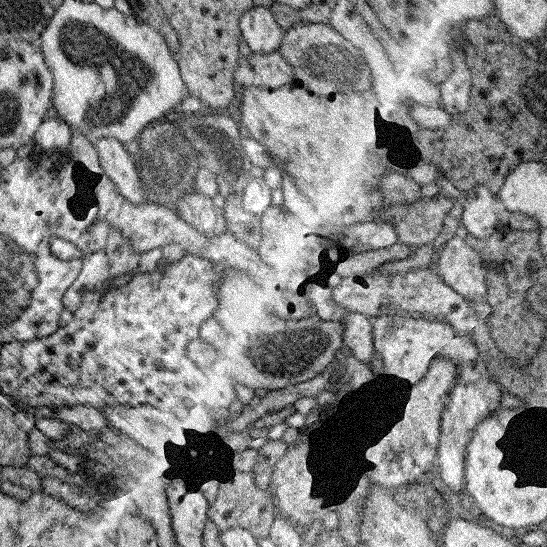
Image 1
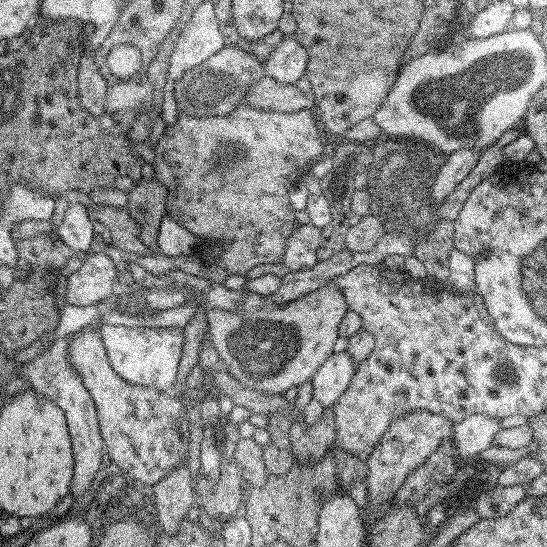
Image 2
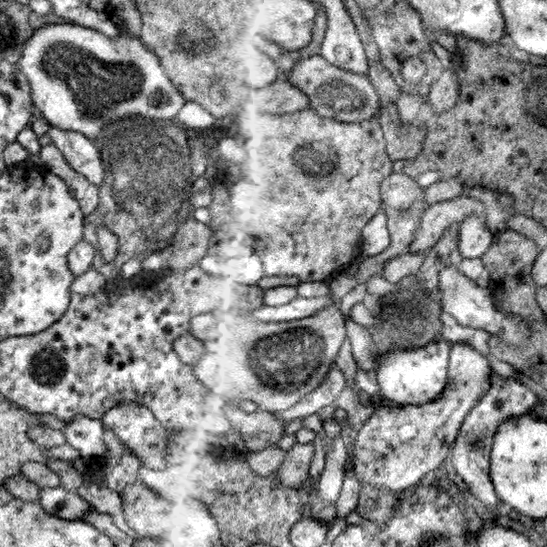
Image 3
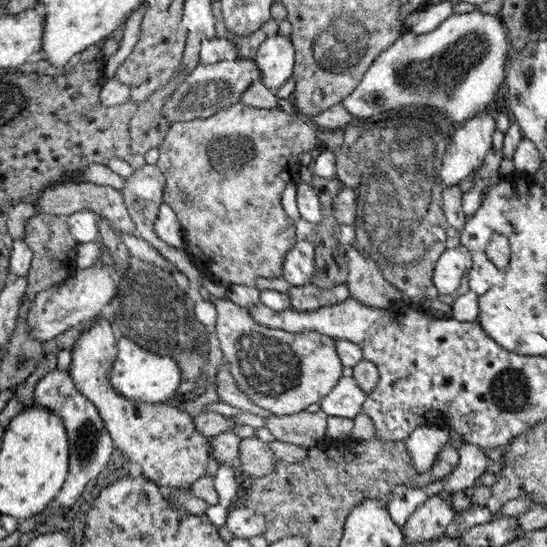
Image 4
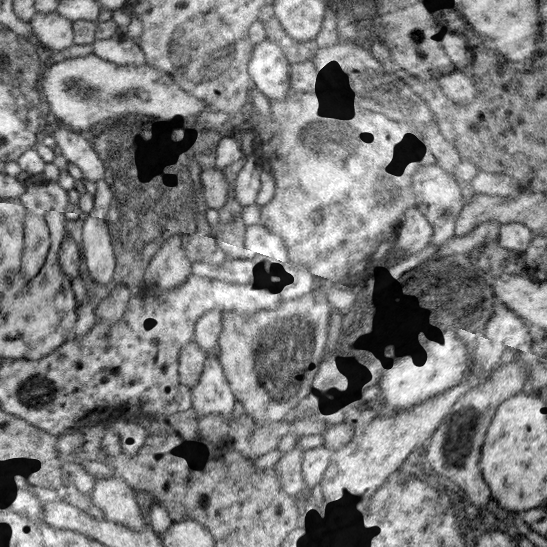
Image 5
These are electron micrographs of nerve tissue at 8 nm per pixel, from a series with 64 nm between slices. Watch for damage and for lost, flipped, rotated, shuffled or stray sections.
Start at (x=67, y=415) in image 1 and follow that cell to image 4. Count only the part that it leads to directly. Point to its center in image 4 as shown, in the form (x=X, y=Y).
(x=404, y=500)

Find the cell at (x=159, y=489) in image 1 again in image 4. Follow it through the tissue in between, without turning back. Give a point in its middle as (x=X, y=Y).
(x=422, y=450)

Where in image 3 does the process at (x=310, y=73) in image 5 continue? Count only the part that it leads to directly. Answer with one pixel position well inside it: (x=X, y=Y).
(x=279, y=99)

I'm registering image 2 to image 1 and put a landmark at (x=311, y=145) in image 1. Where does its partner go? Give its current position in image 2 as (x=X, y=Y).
(x=254, y=168)

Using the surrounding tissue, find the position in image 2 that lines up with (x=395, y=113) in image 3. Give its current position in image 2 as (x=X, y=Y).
(x=144, y=108)

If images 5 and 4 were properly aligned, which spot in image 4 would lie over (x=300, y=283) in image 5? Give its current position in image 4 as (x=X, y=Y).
(x=247, y=301)

